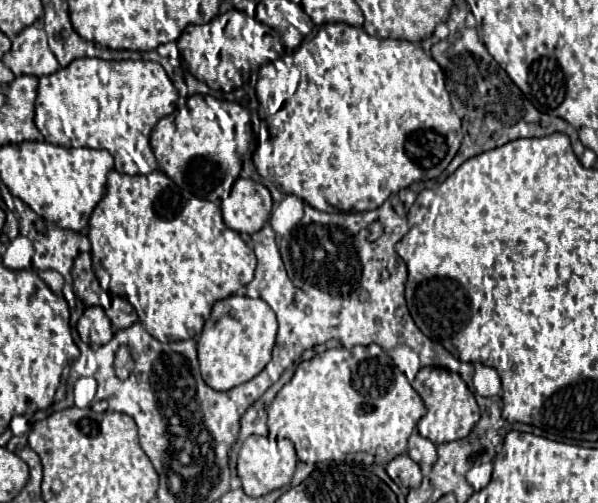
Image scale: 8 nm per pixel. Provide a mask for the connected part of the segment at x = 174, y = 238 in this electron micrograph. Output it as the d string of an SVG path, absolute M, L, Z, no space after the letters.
M111 171L107 175L107 193L93 209L88 228L91 257L99 263L95 266L100 268L98 281L101 288L111 297L127 299L135 307L137 322L143 323L143 327L161 343L199 337L215 301L243 293L245 285L253 279L255 253L237 231L231 231L223 223L220 207L179 189L161 171L133 177Z

